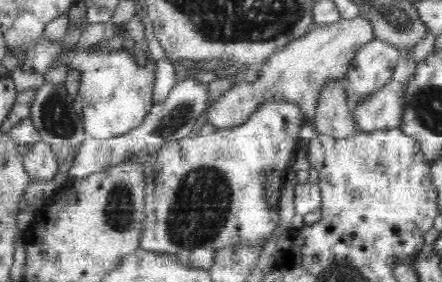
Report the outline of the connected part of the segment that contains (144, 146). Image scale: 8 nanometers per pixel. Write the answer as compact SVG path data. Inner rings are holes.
M194 79L177 81L170 90L168 97L163 102L153 104L143 122L131 132L101 141L92 137L87 138L77 150L73 166L68 171L69 180L85 179L91 174L102 172L120 164L120 162L140 159L144 153L155 153L164 144L192 136L203 118L202 112L205 110L208 101L207 91L207 83L201 83L201 81Z

